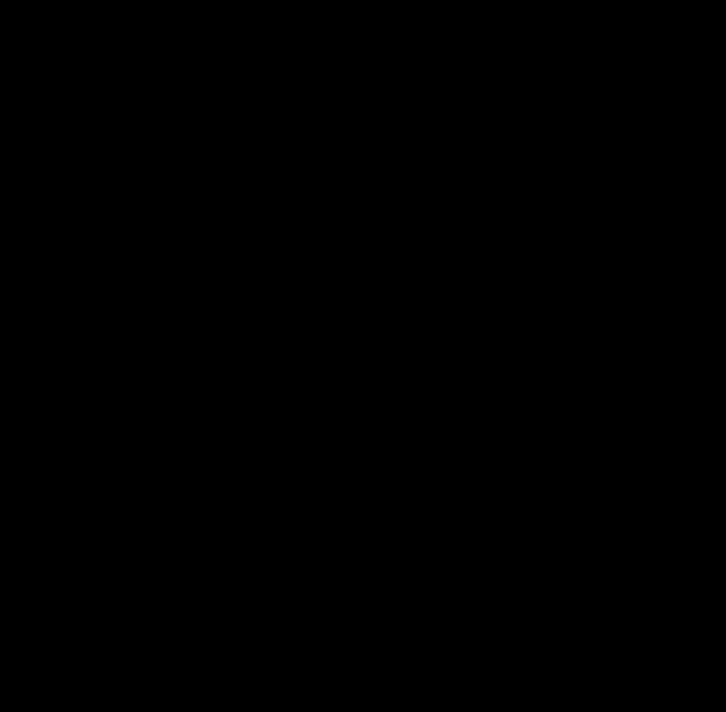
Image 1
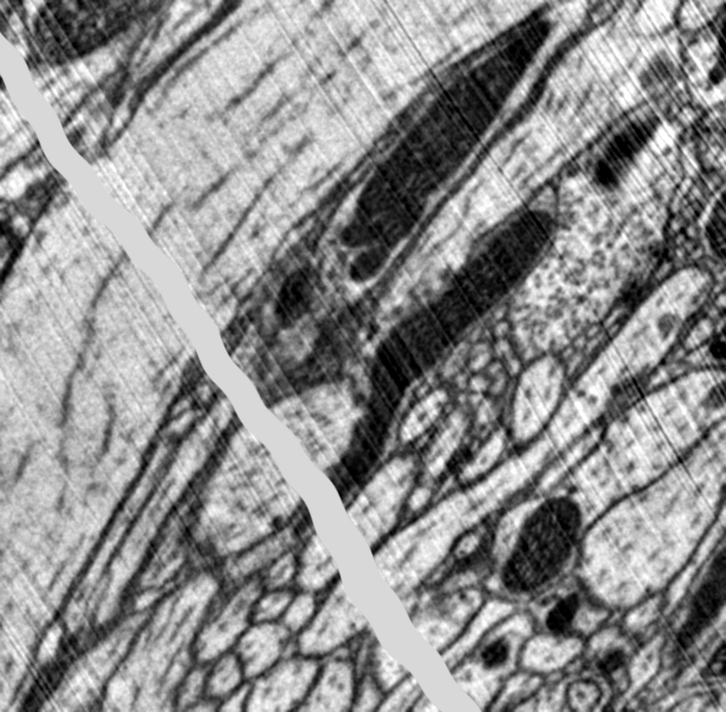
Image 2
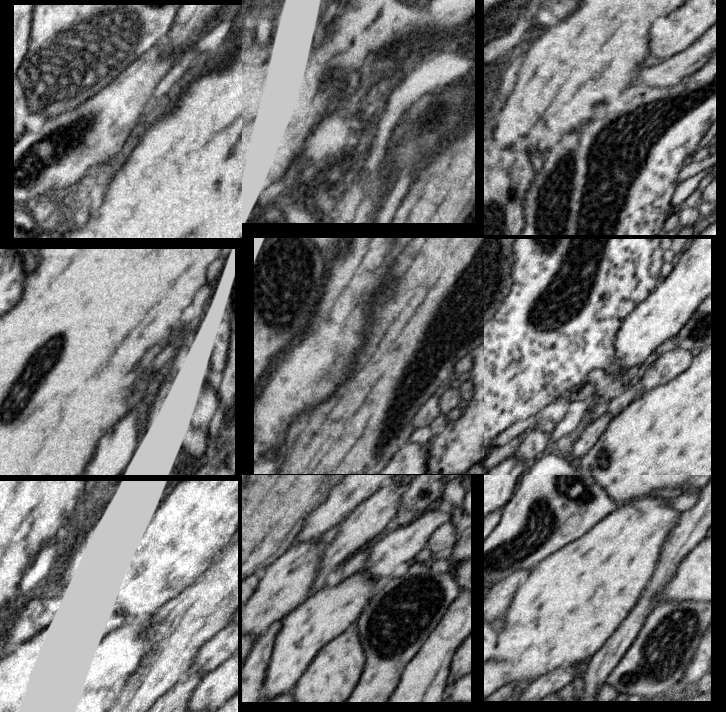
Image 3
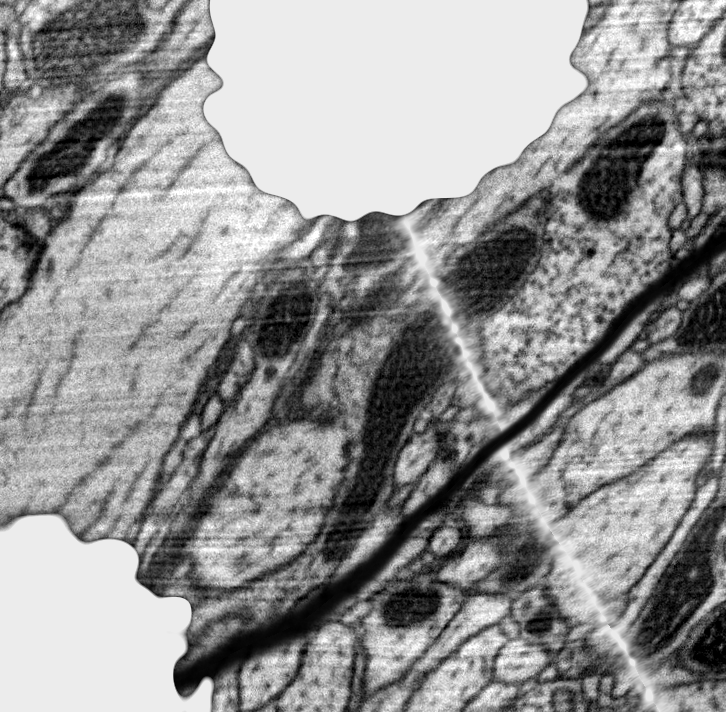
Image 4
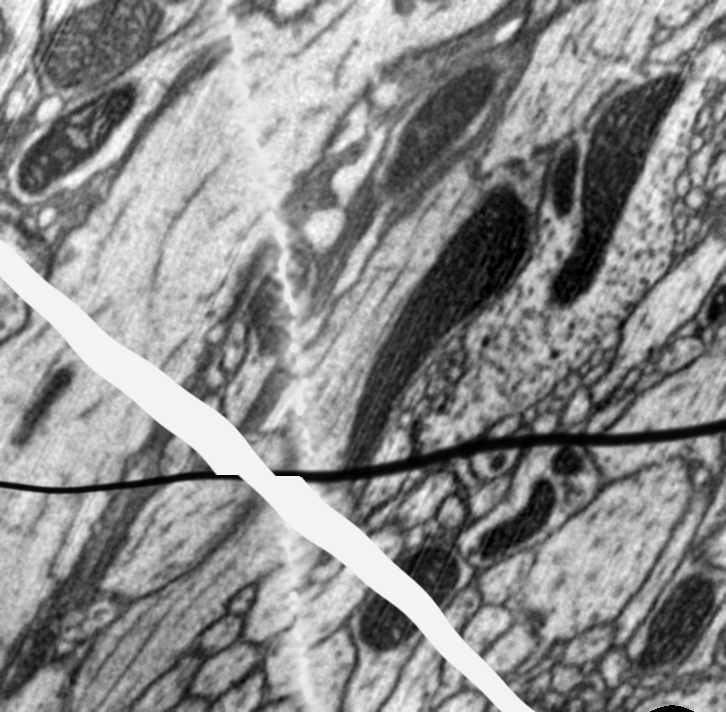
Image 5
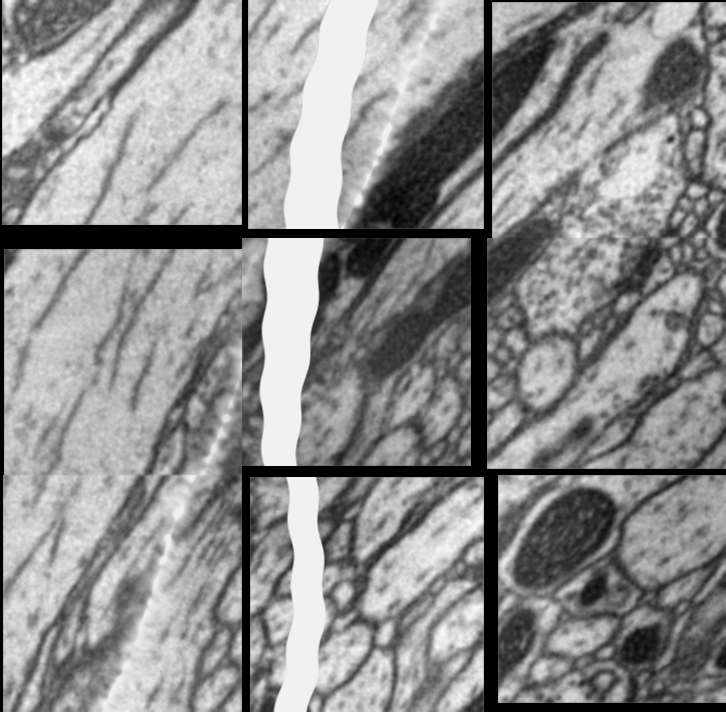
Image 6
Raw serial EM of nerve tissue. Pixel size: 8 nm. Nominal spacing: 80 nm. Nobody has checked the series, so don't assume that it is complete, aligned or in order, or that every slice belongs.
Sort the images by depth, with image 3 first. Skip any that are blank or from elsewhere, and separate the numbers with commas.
3, 5, 4, 2, 6

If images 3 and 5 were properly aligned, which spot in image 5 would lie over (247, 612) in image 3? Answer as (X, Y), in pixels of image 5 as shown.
(237, 630)

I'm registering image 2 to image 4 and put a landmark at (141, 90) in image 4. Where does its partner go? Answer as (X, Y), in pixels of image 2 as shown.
(144, 72)

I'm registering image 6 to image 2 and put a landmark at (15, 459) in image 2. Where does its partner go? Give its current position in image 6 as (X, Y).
(20, 467)

